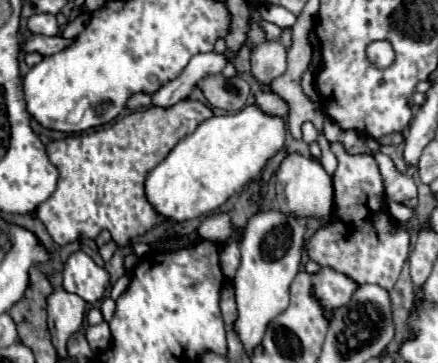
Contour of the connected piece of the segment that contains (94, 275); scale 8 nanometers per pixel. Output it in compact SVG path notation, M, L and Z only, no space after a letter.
M82 250L70 254L70 258L64 264L62 286L68 292L78 294L86 302L100 300L104 296L108 280L110 280L108 272L96 266L96 262Z

